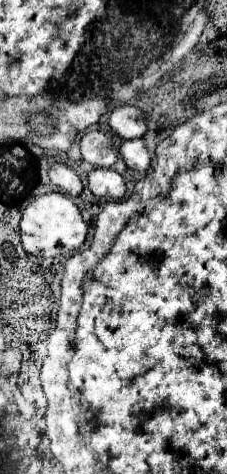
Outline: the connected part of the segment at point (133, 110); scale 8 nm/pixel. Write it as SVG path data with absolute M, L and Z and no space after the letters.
M118 106L108 114L108 126L114 134L118 134L124 140L144 136L144 112L140 112L136 106Z

